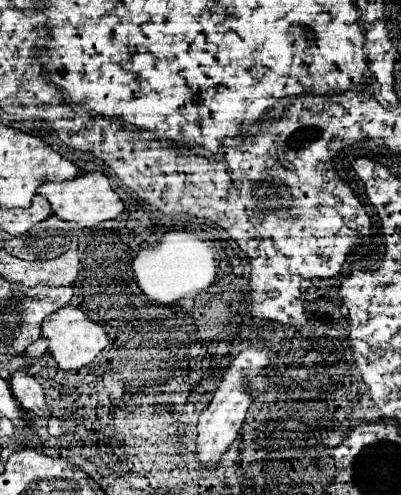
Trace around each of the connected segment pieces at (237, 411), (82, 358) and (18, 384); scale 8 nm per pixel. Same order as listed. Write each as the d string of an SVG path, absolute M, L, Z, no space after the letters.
M264 342L252 344L248 346L244 352L240 352L232 366L226 370L226 376L222 376L222 382L218 384L216 392L214 392L214 400L206 406L206 410L200 414L198 420L198 438L196 438L196 460L202 468L206 470L214 470L220 464L222 454L230 448L230 444L234 442L234 438L238 436L246 410L252 404L252 398L248 394L248 382L250 378L258 376L264 368L268 366L268 348L264 346Z
M64 306L44 318L42 322L42 336L48 340L48 352L56 360L58 368L62 370L80 370L82 366L90 364L100 350L108 346L108 336L104 328L86 318L86 314L74 306Z
M20 370L20 372L16 372L12 376L10 384L12 384L14 398L20 402L20 406L26 412L32 412L36 418L48 416L48 406L46 406L46 400L44 400L44 390L36 382L34 376L28 376L26 370Z

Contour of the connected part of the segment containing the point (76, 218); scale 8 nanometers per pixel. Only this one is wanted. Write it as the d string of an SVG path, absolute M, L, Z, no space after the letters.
M102 172L80 174L80 176L76 176L72 180L64 180L64 182L46 182L36 192L50 202L54 216L58 216L60 220L76 222L80 228L92 228L98 222L112 220L124 210L124 202L110 188L110 182Z

